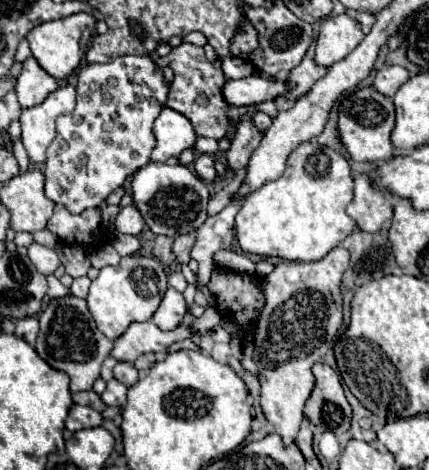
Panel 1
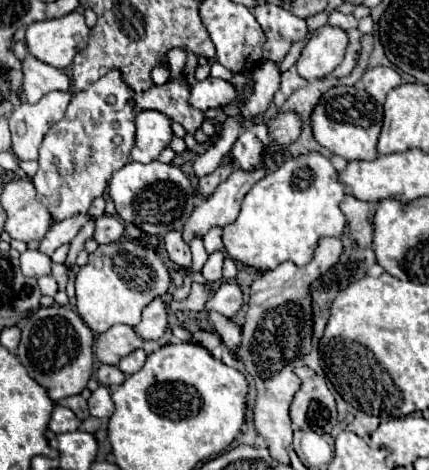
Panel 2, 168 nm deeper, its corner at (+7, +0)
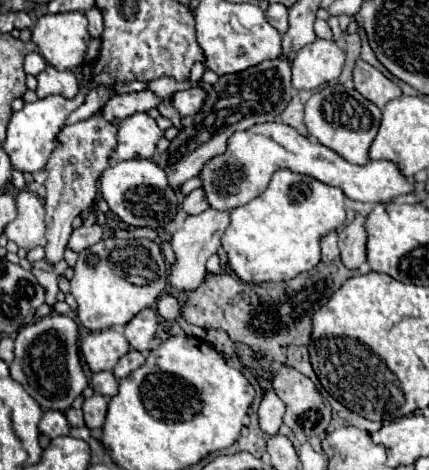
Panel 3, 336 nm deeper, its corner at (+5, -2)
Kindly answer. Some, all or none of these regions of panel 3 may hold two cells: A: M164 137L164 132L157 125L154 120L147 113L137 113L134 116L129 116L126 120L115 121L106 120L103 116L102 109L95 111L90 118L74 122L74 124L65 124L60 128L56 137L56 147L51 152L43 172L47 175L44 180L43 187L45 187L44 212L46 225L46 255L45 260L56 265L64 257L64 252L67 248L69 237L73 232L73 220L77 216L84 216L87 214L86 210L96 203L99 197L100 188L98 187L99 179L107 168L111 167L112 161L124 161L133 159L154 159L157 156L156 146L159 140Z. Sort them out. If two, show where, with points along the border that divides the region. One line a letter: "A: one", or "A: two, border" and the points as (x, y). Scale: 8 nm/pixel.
A: two, border (118, 123), (118, 144), (112, 152), (112, 160)

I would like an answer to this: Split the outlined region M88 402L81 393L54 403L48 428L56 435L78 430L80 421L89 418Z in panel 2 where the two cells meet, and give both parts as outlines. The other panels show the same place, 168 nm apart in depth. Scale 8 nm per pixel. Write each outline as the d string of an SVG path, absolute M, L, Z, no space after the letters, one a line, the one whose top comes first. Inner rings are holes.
M81 393L76 394L75 396L69 396L68 398L62 398L58 401L58 404L61 406L69 407L76 414L76 418L80 421L89 418L88 402Z
M54 403L53 411L50 414L48 428L56 435L78 430L80 420L69 407Z

